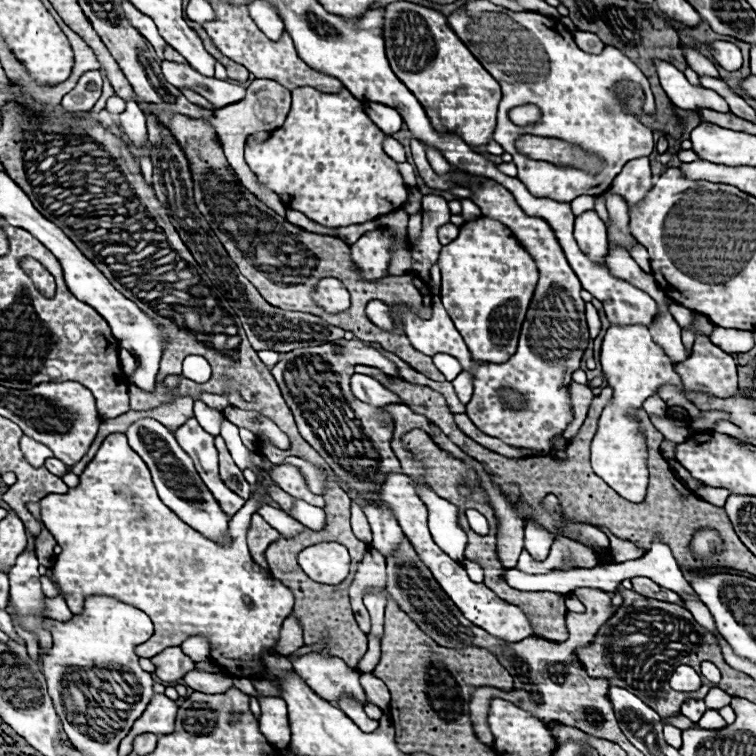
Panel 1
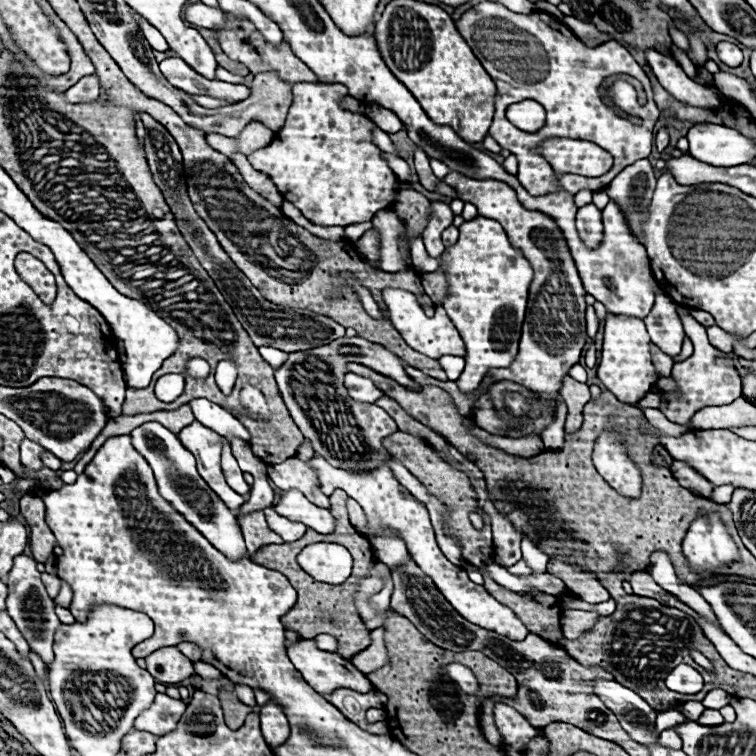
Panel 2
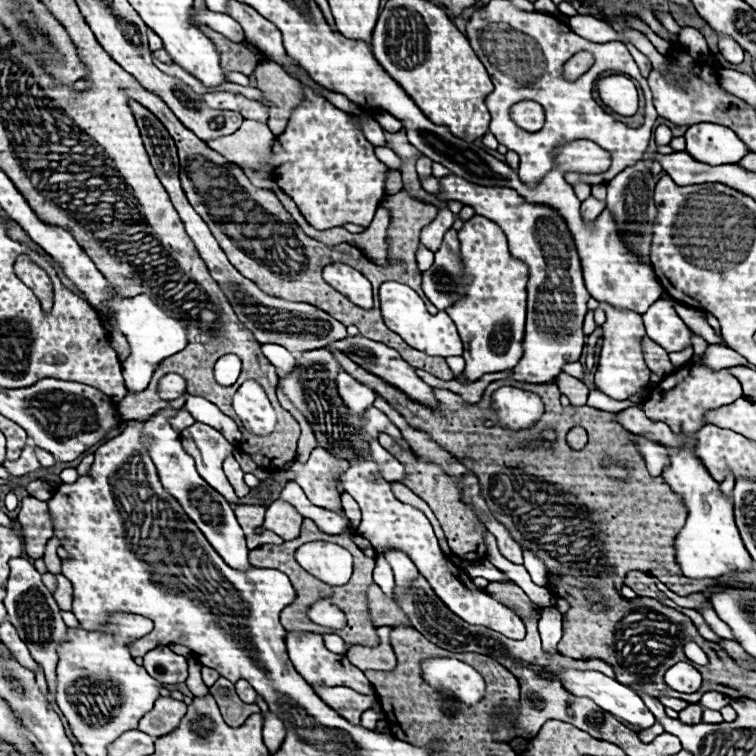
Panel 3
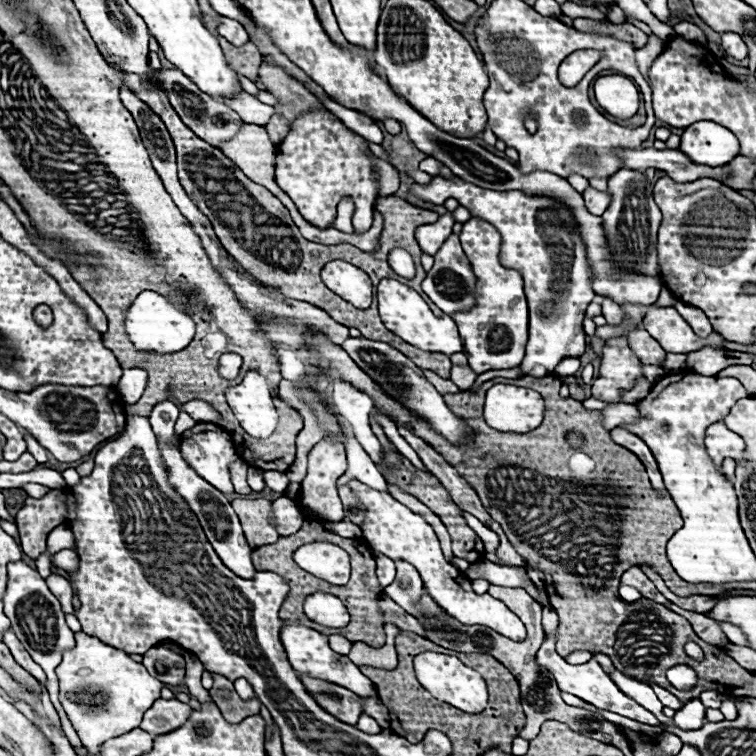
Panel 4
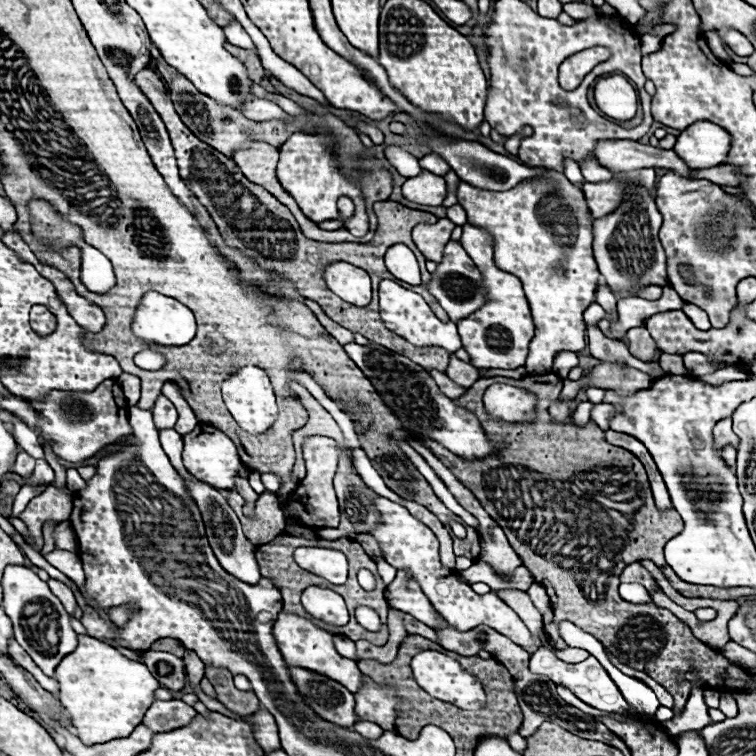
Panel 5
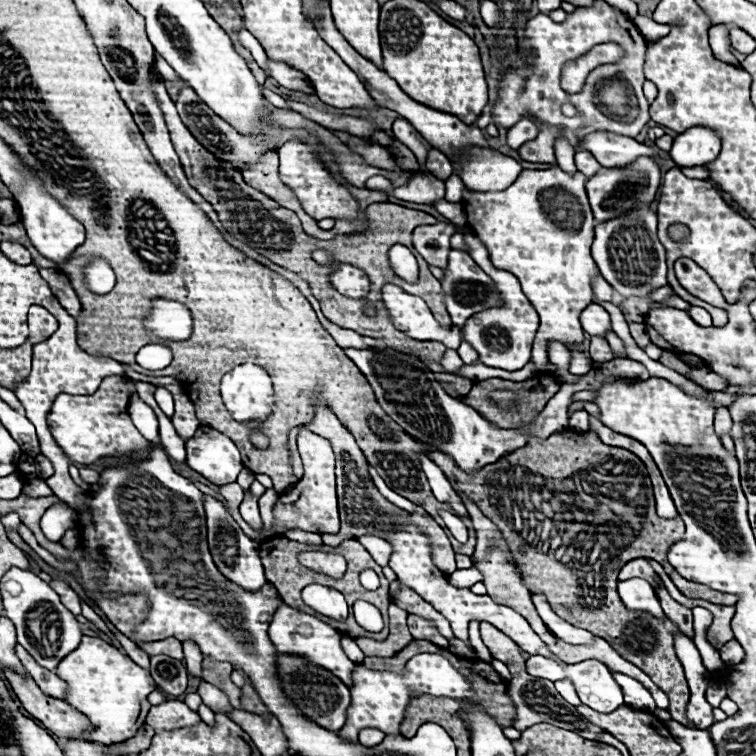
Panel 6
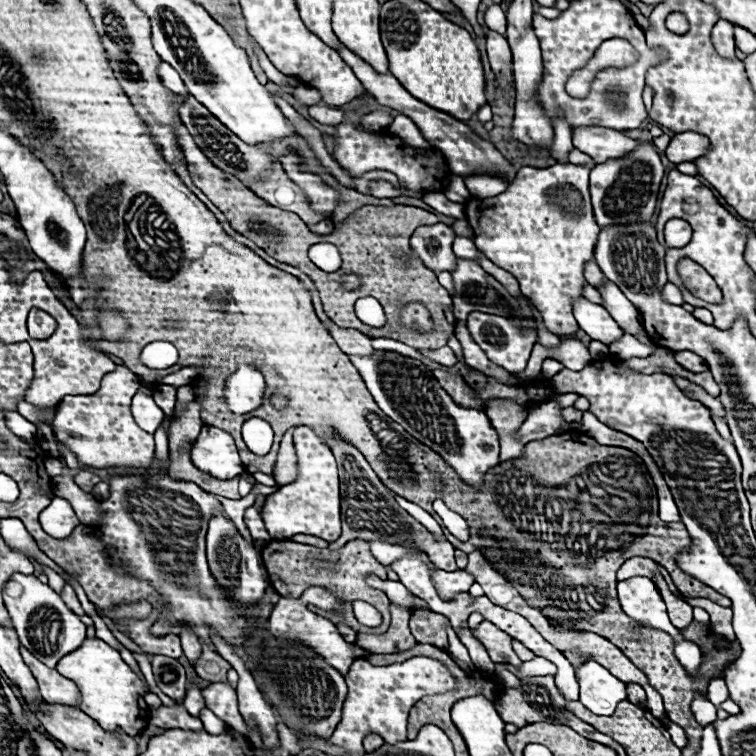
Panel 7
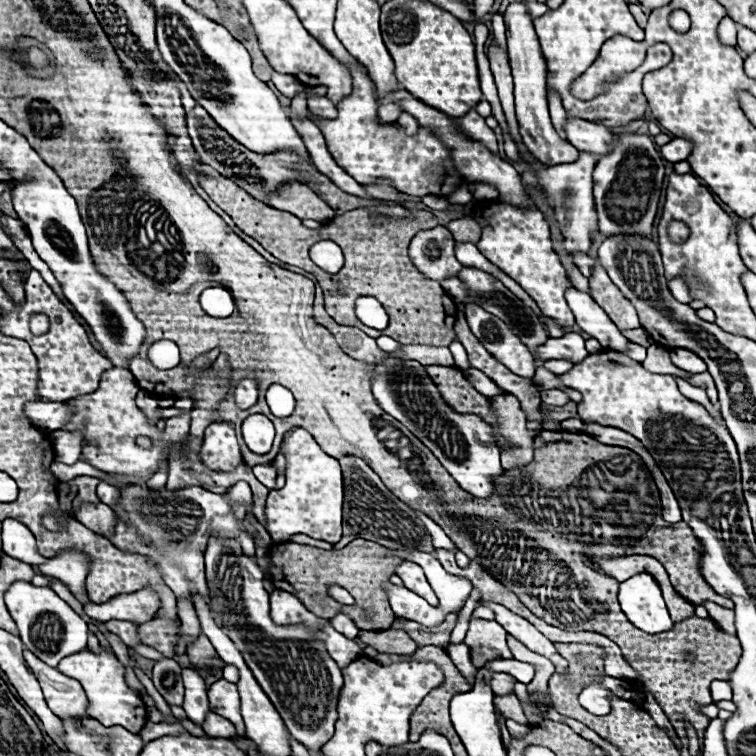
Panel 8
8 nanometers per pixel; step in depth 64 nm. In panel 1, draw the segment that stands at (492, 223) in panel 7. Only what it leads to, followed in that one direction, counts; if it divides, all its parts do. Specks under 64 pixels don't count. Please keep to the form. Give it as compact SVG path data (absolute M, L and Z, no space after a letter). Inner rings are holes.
M482 184L482 188L470 188L474 192L472 200L480 206L482 216L494 218L508 226L520 244L532 254L540 280L536 284L534 298L530 302L530 310L526 314L526 322L522 326L520 342L516 354L504 364L478 364L472 360L468 346L462 336L454 328L450 316L446 314L442 302L434 298L432 320L420 320L412 312L398 312L402 328L410 338L412 346L422 354L434 356L438 352L450 354L458 358L464 370L470 370L474 376L474 396L466 404L466 414L474 422L478 430L488 436L500 438L502 442L522 448L526 456L534 454L550 454L554 436L562 434L566 426L572 422L572 406L568 396L568 386L572 382L572 374L580 368L584 350L588 348L590 336L584 318L584 300L580 298L580 282L572 272L566 256L552 232L552 228L542 218L526 216L516 204L514 196L500 184ZM502 388L514 390L522 396L522 404L510 406L502 404L498 392Z

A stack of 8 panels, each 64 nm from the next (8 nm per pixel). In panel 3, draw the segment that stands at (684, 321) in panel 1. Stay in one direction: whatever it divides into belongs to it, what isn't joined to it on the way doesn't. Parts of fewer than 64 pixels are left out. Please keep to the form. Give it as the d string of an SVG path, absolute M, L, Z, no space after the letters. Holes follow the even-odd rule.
M692 332L692 344L694 344L694 356L680 368L676 368L670 376L666 376L658 386L650 392L650 398L644 402L644 412L650 420L658 422L666 422L672 432L676 434L688 434L692 436L694 432L698 432L704 424L702 424L702 416L712 410L712 408L720 408L726 404L732 404L734 400L742 398L742 388L736 376L730 374L728 368L722 370L710 370L704 366L702 362L702 354L708 348L708 342Z

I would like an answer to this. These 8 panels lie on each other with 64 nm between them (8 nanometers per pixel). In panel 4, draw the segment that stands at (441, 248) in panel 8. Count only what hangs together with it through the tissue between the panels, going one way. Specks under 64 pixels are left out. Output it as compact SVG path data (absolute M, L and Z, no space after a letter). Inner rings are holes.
M450 212L442 214L434 224L426 224L420 226L416 230L416 240L420 242L422 252L434 256L438 252L438 248L442 246L442 242L448 238L448 234L452 232L454 226L454 216Z

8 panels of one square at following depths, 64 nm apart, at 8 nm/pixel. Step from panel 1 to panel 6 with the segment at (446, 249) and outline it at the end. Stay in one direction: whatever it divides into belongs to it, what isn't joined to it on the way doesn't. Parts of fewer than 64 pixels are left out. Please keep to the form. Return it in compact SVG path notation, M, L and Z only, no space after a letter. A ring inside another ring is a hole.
M466 228L464 233L464 242L468 246L468 254L472 260L494 281L494 288L498 295L501 295L502 305L470 316L462 328L462 334L464 334L466 342L470 342L470 346L474 346L474 350L478 352L480 364L486 364L492 368L502 368L508 372L520 370L530 360L532 340L538 330L538 314L524 296L519 280L513 274L493 266L488 248L469 228Z

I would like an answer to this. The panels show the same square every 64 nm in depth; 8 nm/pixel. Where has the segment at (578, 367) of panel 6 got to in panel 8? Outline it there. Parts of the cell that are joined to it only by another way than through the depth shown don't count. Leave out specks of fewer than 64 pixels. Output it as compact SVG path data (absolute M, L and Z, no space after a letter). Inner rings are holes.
M568 332L562 338L550 338L546 344L538 346L534 366L540 368L546 360L568 360L570 364L578 364L584 356L586 356L584 338L580 334Z

